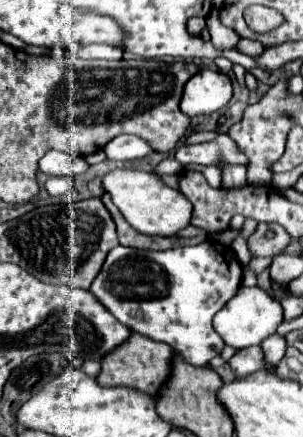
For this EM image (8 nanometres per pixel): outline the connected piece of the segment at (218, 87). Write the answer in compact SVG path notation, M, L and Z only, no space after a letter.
M200 70L184 86L180 110L186 116L212 114L232 98L232 82L218 70Z

